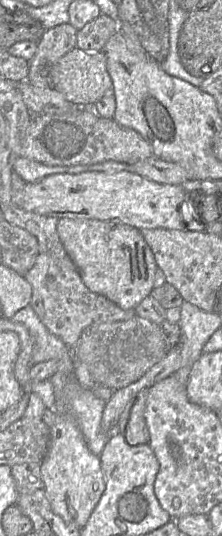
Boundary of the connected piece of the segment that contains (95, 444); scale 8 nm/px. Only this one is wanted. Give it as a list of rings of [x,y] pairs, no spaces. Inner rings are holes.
[[[82,389],[71,401],[71,412],[89,450],[100,456],[110,435],[102,428],[102,415],[107,402],[97,398],[91,389]]]

